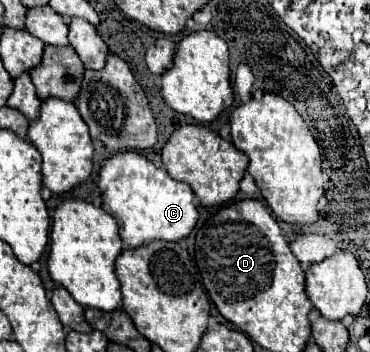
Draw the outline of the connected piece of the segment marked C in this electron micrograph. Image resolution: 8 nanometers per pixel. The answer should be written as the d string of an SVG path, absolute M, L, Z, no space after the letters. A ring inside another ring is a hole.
M124 152L104 160L98 188L104 210L116 218L120 226L120 238L128 248L140 248L154 240L180 242L194 230L198 222L192 188L186 182L172 180L142 154Z

